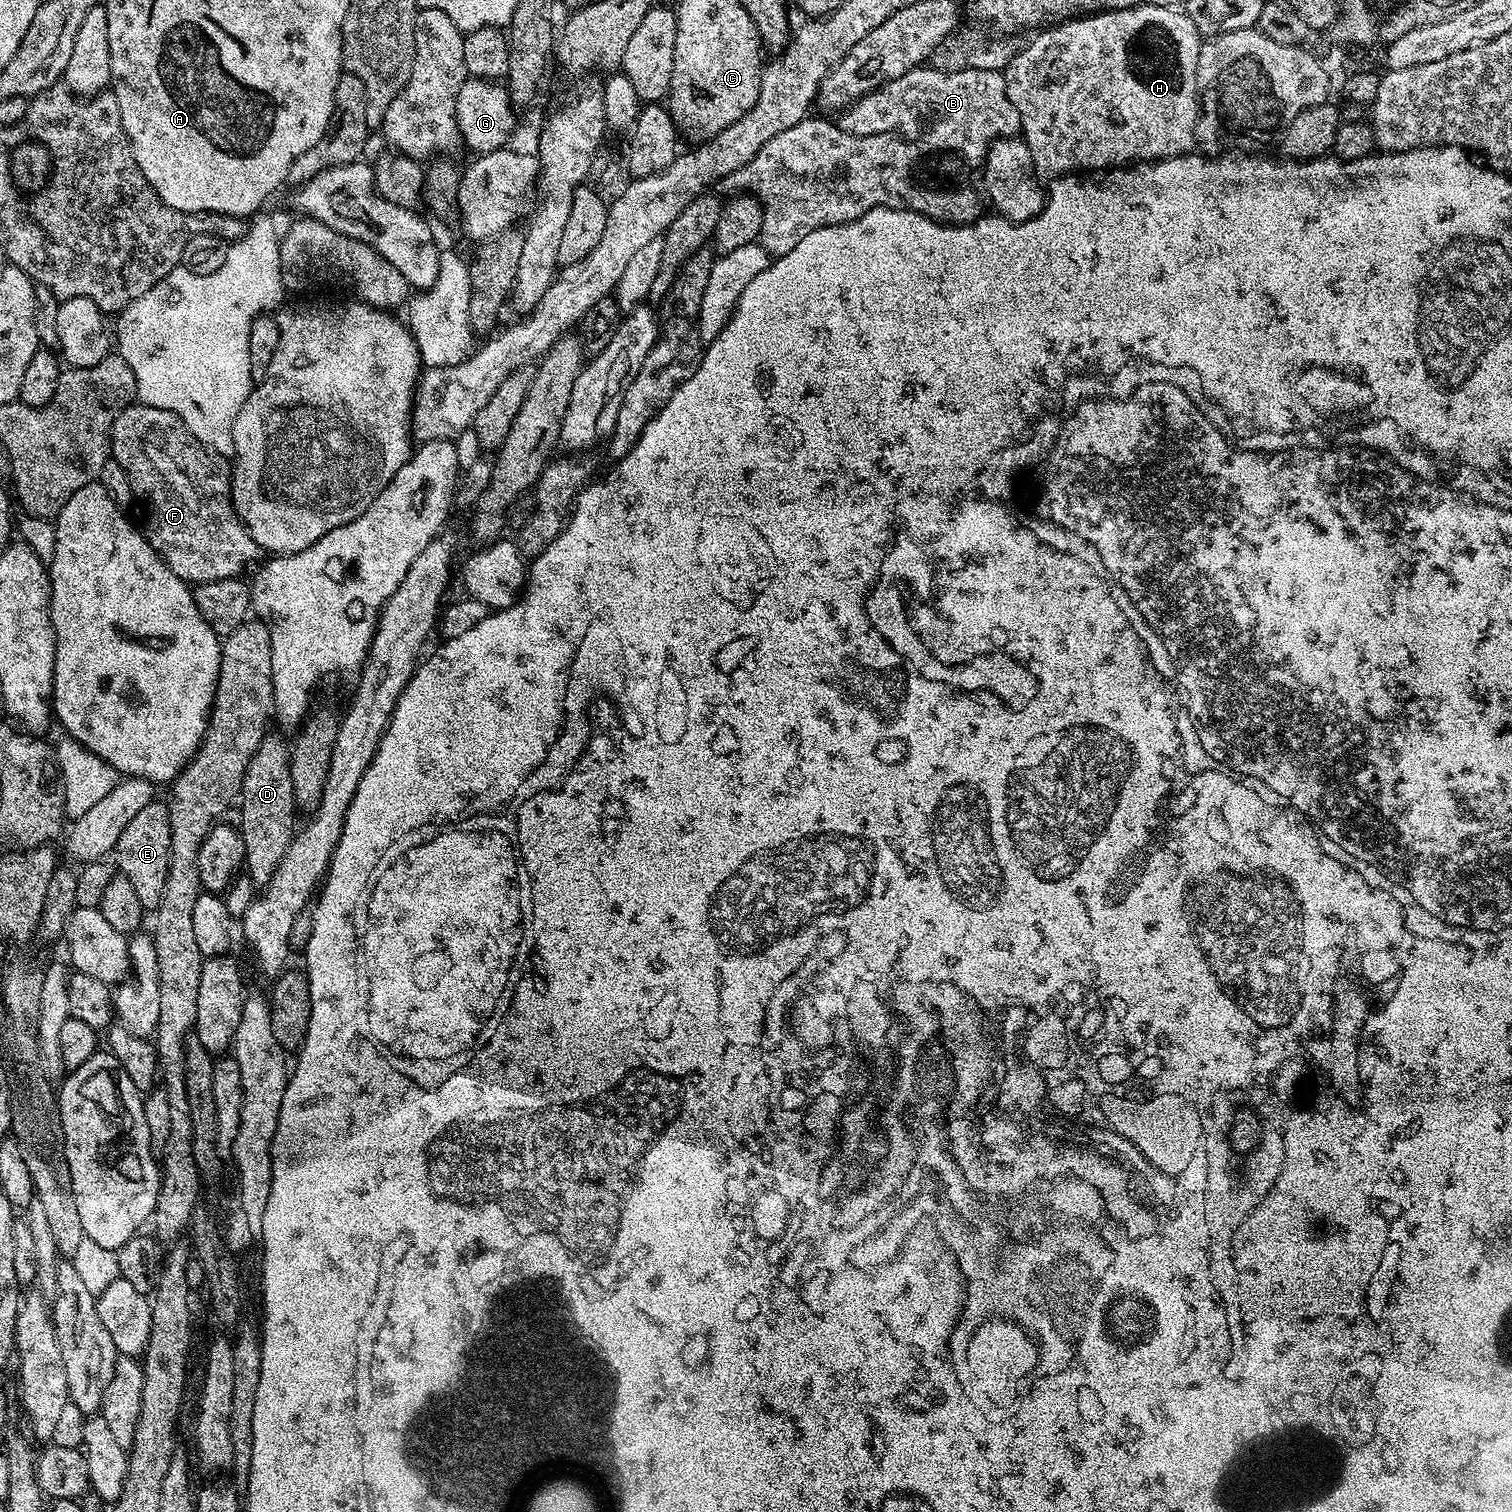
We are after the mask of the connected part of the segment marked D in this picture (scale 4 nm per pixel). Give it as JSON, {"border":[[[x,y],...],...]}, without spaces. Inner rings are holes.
{"border":[[[275,732],[265,735],[254,758],[247,766],[238,797],[238,809],[240,808],[238,827],[243,840],[246,876],[248,872],[249,878],[258,888],[263,888],[274,876],[290,842],[296,835],[294,812],[296,813],[298,807],[289,768],[290,751],[289,743],[284,742]]]}

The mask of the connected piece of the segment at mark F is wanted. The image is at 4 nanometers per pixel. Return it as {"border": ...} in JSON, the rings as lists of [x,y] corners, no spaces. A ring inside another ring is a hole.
{"border":[[[129,404],[116,415],[116,421],[112,423],[110,456],[118,462],[118,466],[122,466],[122,470],[128,472],[133,497],[144,503],[144,512],[148,515],[148,541],[170,566],[170,570],[178,574],[178,578],[192,586],[218,582],[231,576],[240,578],[248,567],[251,569],[261,559],[262,550],[258,542],[254,542],[232,505],[232,464],[229,457],[198,442],[178,414],[170,414],[170,410],[158,410],[149,404]]]}

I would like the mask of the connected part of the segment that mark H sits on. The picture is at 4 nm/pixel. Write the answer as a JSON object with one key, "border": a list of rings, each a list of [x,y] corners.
{"border":[[[1154,5],[1152,7],[1136,7],[1128,9],[1118,9],[1120,16],[1108,16],[1103,12],[1093,12],[1091,14],[1081,15],[1079,18],[1068,18],[1063,22],[1053,23],[1051,26],[1045,27],[1043,30],[1037,31],[1036,36],[1028,45],[1021,47],[1012,61],[1003,69],[1004,81],[1006,82],[1006,94],[1010,98],[1010,102],[1014,106],[1014,110],[1018,110],[1020,115],[1020,132],[1022,133],[1022,139],[1026,147],[1030,150],[1030,158],[1034,158],[1034,166],[1036,167],[1037,173],[1045,174],[1049,172],[1049,177],[1055,178],[1063,176],[1065,174],[1080,174],[1085,170],[1084,168],[1104,168],[1100,170],[1108,170],[1116,164],[1119,160],[1132,160],[1128,162],[1151,162],[1154,160],[1165,160],[1171,156],[1179,156],[1183,152],[1189,152],[1190,149],[1195,148],[1197,144],[1196,138],[1196,124],[1200,120],[1200,98],[1196,95],[1196,75],[1198,74],[1198,54],[1202,47],[1202,37],[1200,31],[1194,26],[1192,19],[1188,17],[1187,12],[1184,11],[1183,7],[1177,6],[1172,7],[1170,5]]]}

